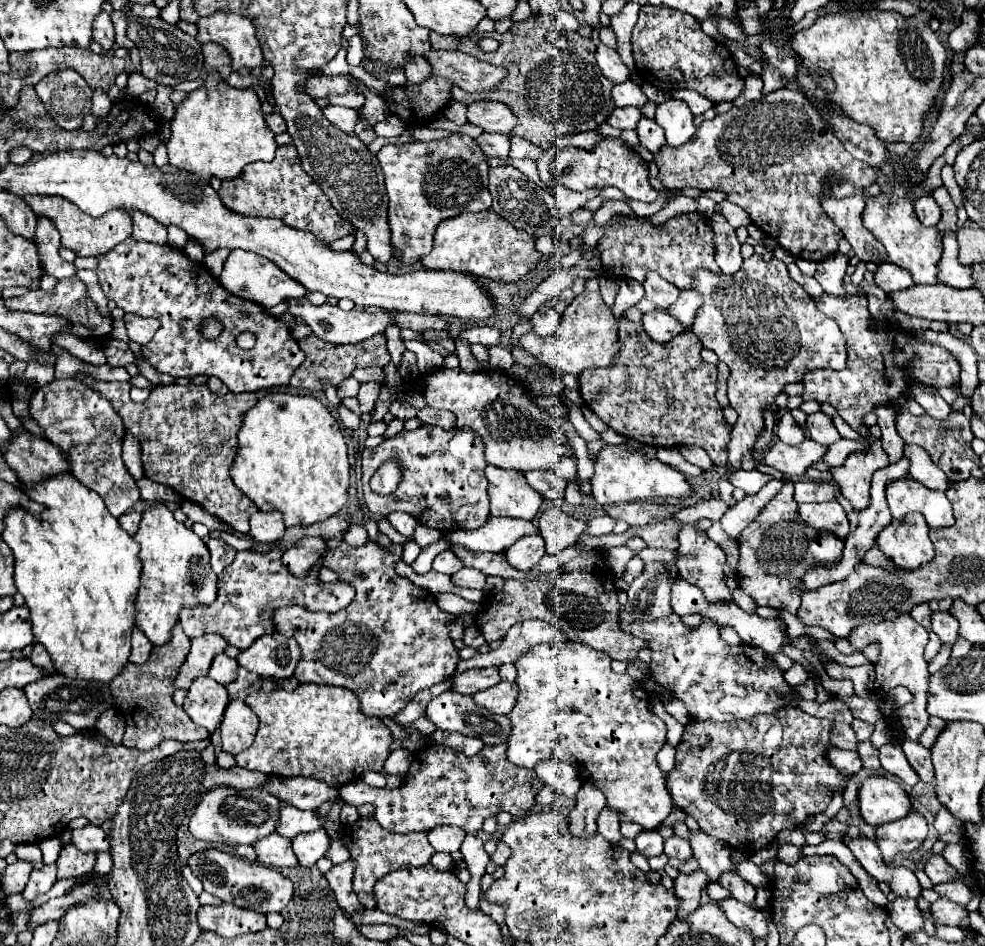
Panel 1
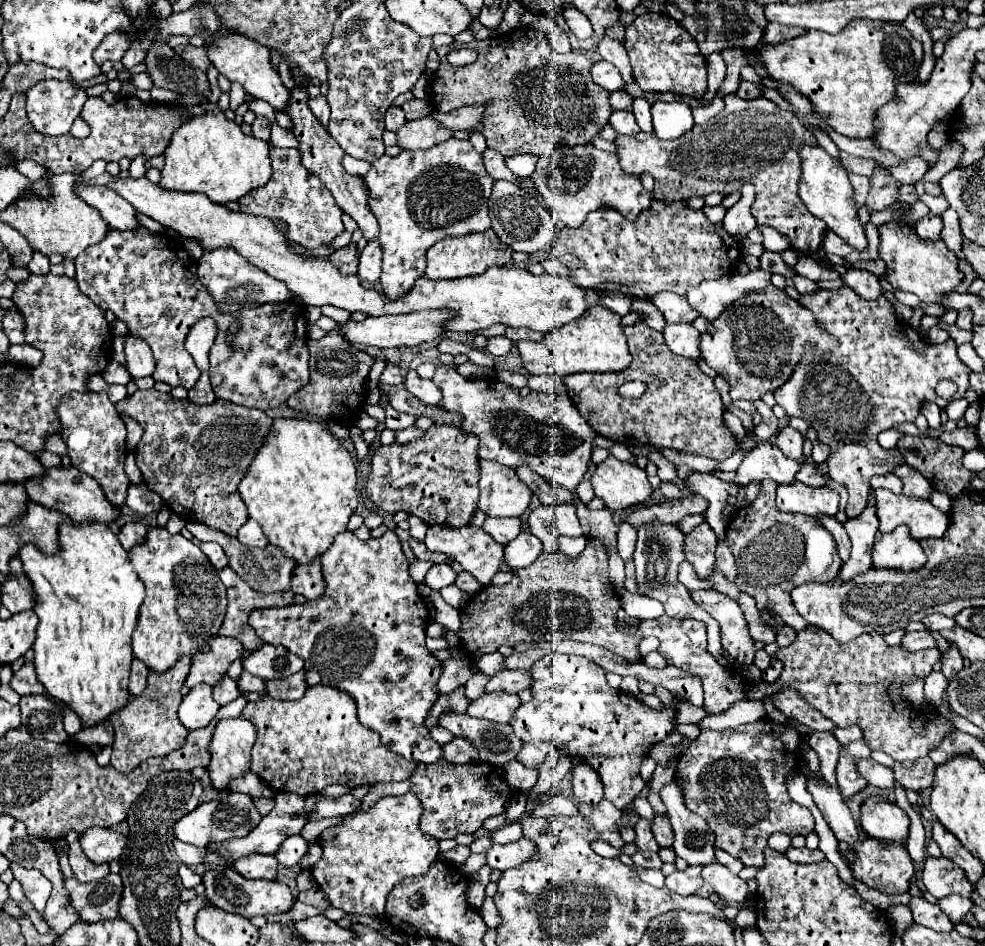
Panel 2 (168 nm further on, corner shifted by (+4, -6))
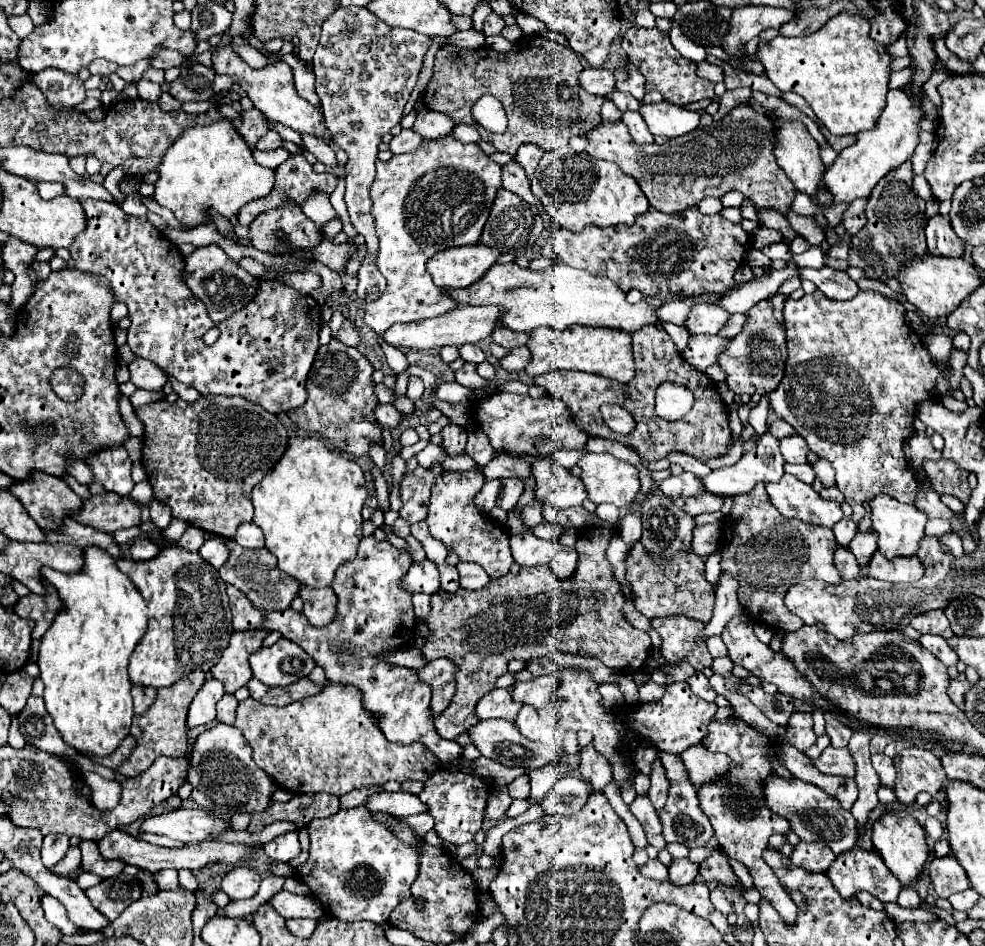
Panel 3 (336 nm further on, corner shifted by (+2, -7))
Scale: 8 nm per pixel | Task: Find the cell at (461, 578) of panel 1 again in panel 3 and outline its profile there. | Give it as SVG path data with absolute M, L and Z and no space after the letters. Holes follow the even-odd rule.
M458 562L456 568L460 572L460 586L466 588L466 590L480 590L480 588L484 588L490 582L486 572L478 564Z

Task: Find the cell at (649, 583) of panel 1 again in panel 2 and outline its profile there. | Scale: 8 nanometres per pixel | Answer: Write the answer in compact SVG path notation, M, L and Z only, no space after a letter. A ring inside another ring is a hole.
M646 523L644 527L638 529L638 543L636 543L636 551L634 551L634 563L638 565L638 583L640 583L640 593L652 599L658 599L664 607L666 613L676 617L676 619L684 619L684 617L692 617L692 619L700 619L706 623L708 627L708 651L716 657L716 661L720 661L726 667L734 667L734 669L742 669L746 671L744 675L750 681L758 681L758 673L760 669L756 665L752 667L744 667L742 663L734 661L724 647L720 645L720 633L718 633L718 623L700 607L696 607L696 603L690 597L690 591L678 581L678 565L686 559L684 555L684 533L680 531L678 525L674 523Z

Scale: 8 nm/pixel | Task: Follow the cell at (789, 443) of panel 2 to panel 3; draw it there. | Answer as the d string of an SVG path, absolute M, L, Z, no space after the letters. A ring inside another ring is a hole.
M794 434L794 436L788 436L788 438L780 440L780 452L782 452L782 456L784 456L786 462L802 464L802 462L806 462L808 444L802 440L802 436Z

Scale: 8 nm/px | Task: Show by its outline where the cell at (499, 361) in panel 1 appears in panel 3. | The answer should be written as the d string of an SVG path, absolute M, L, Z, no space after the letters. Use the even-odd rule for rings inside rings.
M462 344L462 346L458 348L458 352L460 352L460 358L462 358L464 362L480 364L480 362L484 362L484 360L486 360L484 352L482 352L476 344Z

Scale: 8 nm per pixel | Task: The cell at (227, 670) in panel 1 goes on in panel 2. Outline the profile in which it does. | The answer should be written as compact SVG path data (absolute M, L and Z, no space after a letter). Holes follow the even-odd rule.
M224 677L220 685L214 687L214 699L218 705L226 705L230 701L234 701L236 697L240 695L238 687L236 687L236 681L232 681L230 677Z

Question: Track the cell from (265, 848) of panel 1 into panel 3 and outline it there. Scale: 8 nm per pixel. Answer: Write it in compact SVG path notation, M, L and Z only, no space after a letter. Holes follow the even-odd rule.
M238 866L222 878L220 888L230 896L230 900L242 900L242 898L254 896L260 888L260 882L262 882L260 872L256 872L252 868Z

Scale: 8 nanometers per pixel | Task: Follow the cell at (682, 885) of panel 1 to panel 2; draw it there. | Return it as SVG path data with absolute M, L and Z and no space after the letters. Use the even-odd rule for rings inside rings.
M686 867L684 871L674 871L666 877L666 887L678 895L692 895L704 883L700 871L702 867Z

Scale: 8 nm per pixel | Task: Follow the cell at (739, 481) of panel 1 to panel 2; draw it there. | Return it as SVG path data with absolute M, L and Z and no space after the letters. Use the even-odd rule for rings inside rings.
M690 473L688 479L684 479L684 485L692 493L700 493L710 501L710 527L716 533L718 541L724 541L727 522L722 511L726 507L726 497L736 495L740 491L738 485L720 481L712 473Z

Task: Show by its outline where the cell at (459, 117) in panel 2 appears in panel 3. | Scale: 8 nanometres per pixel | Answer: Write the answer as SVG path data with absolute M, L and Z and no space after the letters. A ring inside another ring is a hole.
M422 108L416 116L416 122L412 126L412 130L416 130L420 136L426 136L430 140L442 138L446 134L450 134L454 128L454 120L442 112L434 112L434 110L426 110Z

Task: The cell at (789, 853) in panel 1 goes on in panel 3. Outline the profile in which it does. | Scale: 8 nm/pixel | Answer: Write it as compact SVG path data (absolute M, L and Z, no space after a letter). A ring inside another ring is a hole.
M800 842L794 848L790 860L808 872L826 872L826 868L830 868L830 864L836 860L836 854L830 852L826 844Z

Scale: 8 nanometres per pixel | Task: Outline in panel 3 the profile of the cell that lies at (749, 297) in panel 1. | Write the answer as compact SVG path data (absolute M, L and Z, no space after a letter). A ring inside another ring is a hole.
M770 300L752 306L746 316L748 320L742 332L730 338L726 350L718 356L718 366L726 372L726 384L734 394L770 394L784 376L784 366L788 358L786 330L774 318L774 306Z

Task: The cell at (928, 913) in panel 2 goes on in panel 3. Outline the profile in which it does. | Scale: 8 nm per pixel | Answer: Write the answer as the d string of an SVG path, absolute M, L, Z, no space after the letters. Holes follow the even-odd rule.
M906 886L906 888L902 888L902 892L898 896L898 904L902 908L918 908L918 906L922 906L922 900L912 886Z

